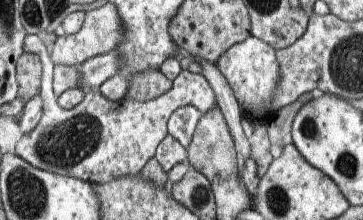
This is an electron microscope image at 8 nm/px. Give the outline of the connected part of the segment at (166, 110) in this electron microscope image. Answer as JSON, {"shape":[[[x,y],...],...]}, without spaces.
{"shape":[[[31,34],[31,38],[27,38],[27,53],[39,55],[41,64],[43,64],[41,91],[39,92],[39,96],[43,100],[43,116],[29,134],[23,134],[19,139],[16,144],[16,154],[26,159],[28,163],[31,163],[31,166],[44,171],[75,177],[90,183],[111,182],[111,180],[121,178],[121,176],[140,174],[143,166],[153,156],[156,156],[158,147],[168,135],[167,121],[177,108],[194,106],[201,111],[201,114],[207,114],[209,110],[219,108],[217,96],[215,96],[207,78],[202,74],[182,70],[179,76],[173,78],[171,88],[155,100],[139,102],[139,100],[123,98],[119,102],[111,102],[111,99],[105,98],[99,90],[86,90],[86,97],[83,98],[83,102],[79,102],[75,108],[65,110],[62,106],[59,106],[58,96],[54,94],[53,74],[55,64],[48,54],[44,37]]]}

